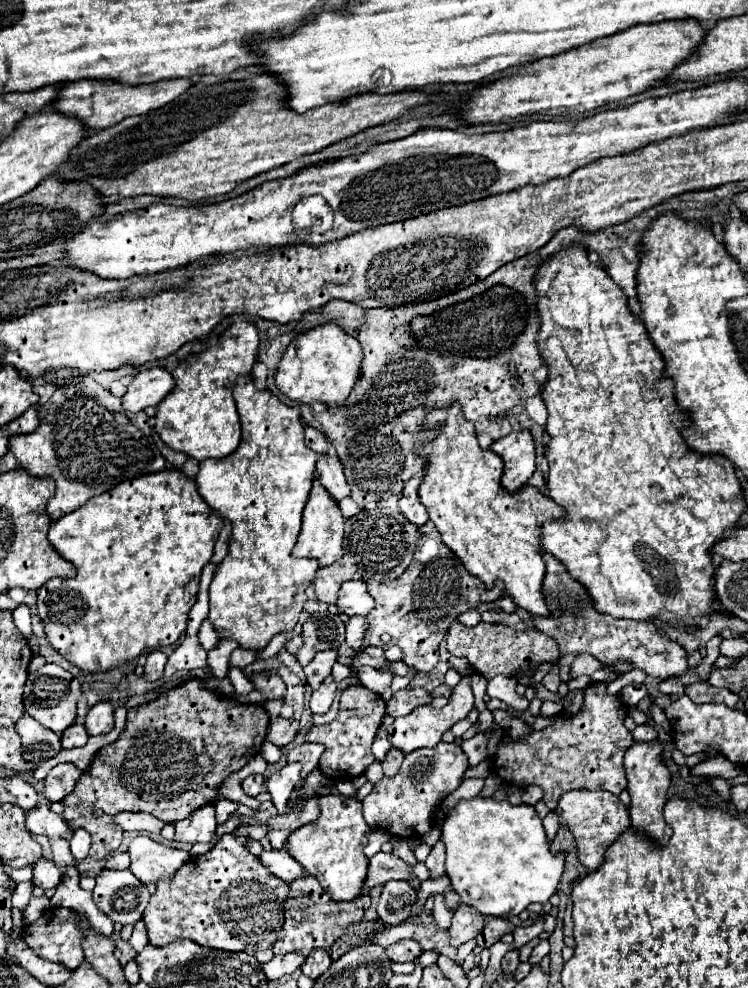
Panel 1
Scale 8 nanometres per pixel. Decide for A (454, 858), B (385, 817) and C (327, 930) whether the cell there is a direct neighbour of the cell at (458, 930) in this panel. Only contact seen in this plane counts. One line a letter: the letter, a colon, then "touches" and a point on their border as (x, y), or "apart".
A: touches (472, 907)
B: apart
C: apart

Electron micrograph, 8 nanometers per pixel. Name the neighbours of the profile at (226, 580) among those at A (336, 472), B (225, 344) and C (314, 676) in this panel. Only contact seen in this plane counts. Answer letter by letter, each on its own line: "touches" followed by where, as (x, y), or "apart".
A: touches (315, 467)
B: touches (239, 421)
C: apart

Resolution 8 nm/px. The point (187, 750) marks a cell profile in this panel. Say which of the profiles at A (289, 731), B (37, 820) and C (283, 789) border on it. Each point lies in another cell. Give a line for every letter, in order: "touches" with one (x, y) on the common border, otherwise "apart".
A: touches (267, 729)
B: touches (66, 823)
C: apart

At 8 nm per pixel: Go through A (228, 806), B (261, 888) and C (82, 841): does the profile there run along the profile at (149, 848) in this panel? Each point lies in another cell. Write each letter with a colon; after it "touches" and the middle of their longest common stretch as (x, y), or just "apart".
A: apart
B: touches (175, 872)
C: apart

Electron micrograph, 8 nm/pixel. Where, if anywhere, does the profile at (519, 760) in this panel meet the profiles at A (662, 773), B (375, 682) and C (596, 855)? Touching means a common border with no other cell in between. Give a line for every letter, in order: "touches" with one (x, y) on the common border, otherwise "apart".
A: touches (623, 765)
B: apart
C: touches (585, 789)

